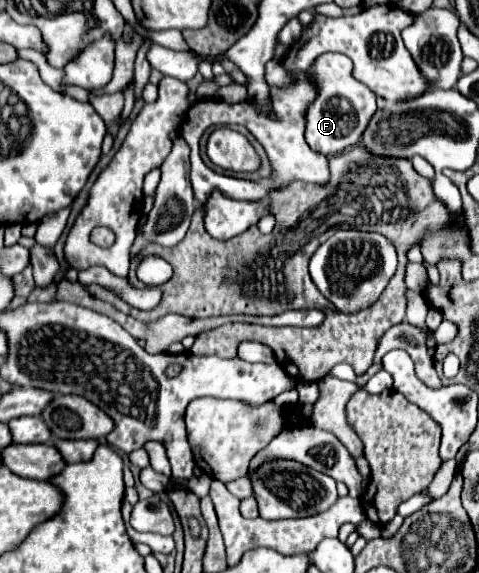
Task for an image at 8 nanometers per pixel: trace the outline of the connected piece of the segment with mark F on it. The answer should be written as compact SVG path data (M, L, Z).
M337 52L321 54L309 68L309 80L317 90L317 98L309 104L309 110L305 114L305 140L311 150L325 156L343 152L345 148L359 144L369 118L377 110L375 94L365 84L357 82L351 72L353 64L349 62L349 58Z

